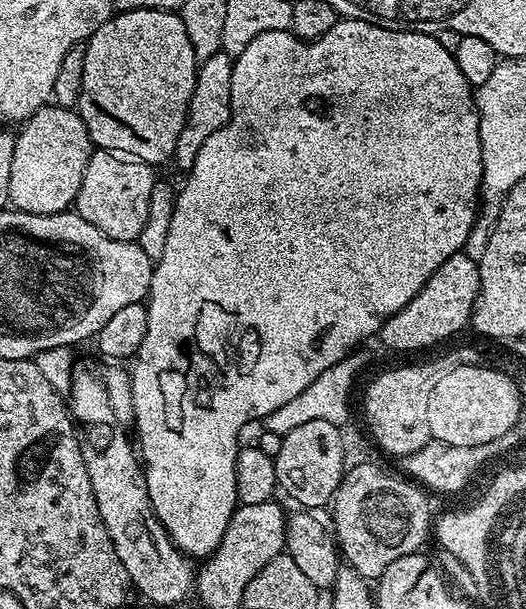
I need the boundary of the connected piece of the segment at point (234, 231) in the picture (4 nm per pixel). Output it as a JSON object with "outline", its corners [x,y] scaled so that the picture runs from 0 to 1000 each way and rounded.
{"outline":[[[644,30],[624,54],[606,64],[578,66],[551,51],[519,51],[517,54],[494,54],[464,87],[456,87],[445,97],[445,112],[441,113],[441,159],[437,161],[437,190],[428,205],[411,212],[388,238],[380,238],[380,251],[373,251],[373,264],[357,278],[361,287],[354,294],[354,302],[337,315],[337,327],[327,343],[325,368],[319,369],[319,392],[314,397],[310,420],[293,433],[293,453],[281,496],[278,498],[278,512],[281,514],[281,540],[274,547],[274,567],[266,567],[259,588],[251,596],[247,609],[247,637],[251,639],[251,665],[255,667],[255,686],[251,701],[262,706],[262,721],[259,714],[259,734],[266,742],[266,759],[278,775],[278,801],[281,816],[289,823],[289,836],[297,849],[312,862],[312,869],[321,875],[337,898],[348,911],[367,915],[376,921],[390,920],[392,913],[401,911],[407,903],[422,892],[426,869],[433,869],[433,856],[441,849],[445,834],[454,831],[452,811],[449,810],[449,757],[456,739],[452,727],[452,713],[473,698],[481,688],[498,691],[506,681],[532,672],[548,658],[555,658],[567,647],[574,645],[618,608],[637,601],[658,583],[679,571],[686,571],[698,560],[694,557],[711,557],[719,542],[730,534],[730,527],[740,517],[751,517],[814,461],[814,455],[829,440],[844,432],[852,422],[869,419],[886,404],[890,383],[897,379],[897,369],[909,356],[911,345],[911,314],[914,310],[914,238],[913,212],[909,210],[909,182],[903,176],[903,151],[894,136],[882,133],[882,120],[875,120],[875,107],[867,107],[863,87],[852,85],[831,67],[825,54],[808,51],[747,51],[736,44],[717,44],[705,38],[696,38],[690,31]]]}

